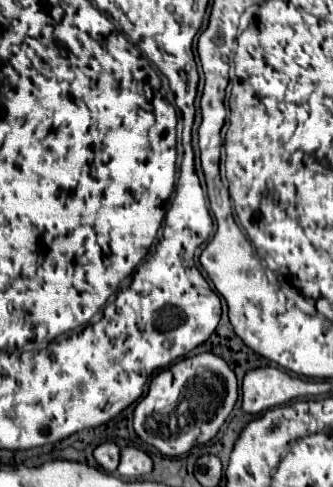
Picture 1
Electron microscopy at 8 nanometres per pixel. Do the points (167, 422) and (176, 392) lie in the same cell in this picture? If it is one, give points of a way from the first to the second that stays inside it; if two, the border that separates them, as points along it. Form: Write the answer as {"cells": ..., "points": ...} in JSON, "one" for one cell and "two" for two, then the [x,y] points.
{"cells":"one","points":[[168,408]]}

